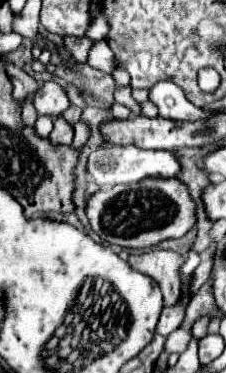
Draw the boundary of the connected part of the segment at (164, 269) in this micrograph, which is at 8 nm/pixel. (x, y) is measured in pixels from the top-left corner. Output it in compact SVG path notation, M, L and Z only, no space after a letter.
M153 249L141 255L129 257L131 269L145 273L157 281L167 307L171 307L179 299L181 283L179 283L177 269L180 269L183 261L185 261L184 256L175 251L163 251L163 249Z

